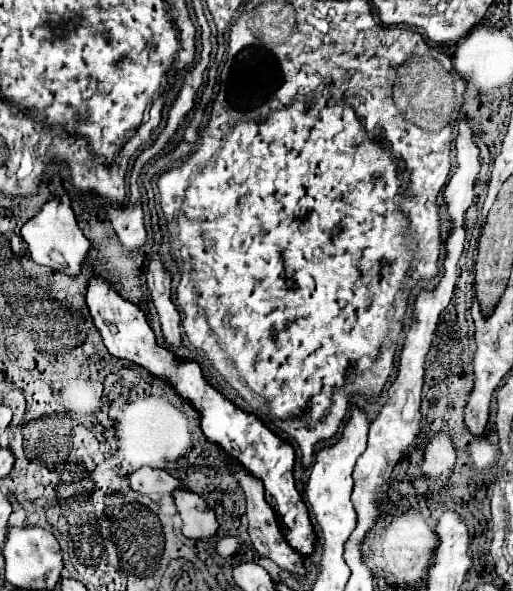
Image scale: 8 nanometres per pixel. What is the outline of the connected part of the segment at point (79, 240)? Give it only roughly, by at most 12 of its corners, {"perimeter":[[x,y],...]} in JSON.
{"perimeter":[[59,175],[21,237],[35,263],[75,277],[91,245]]}

